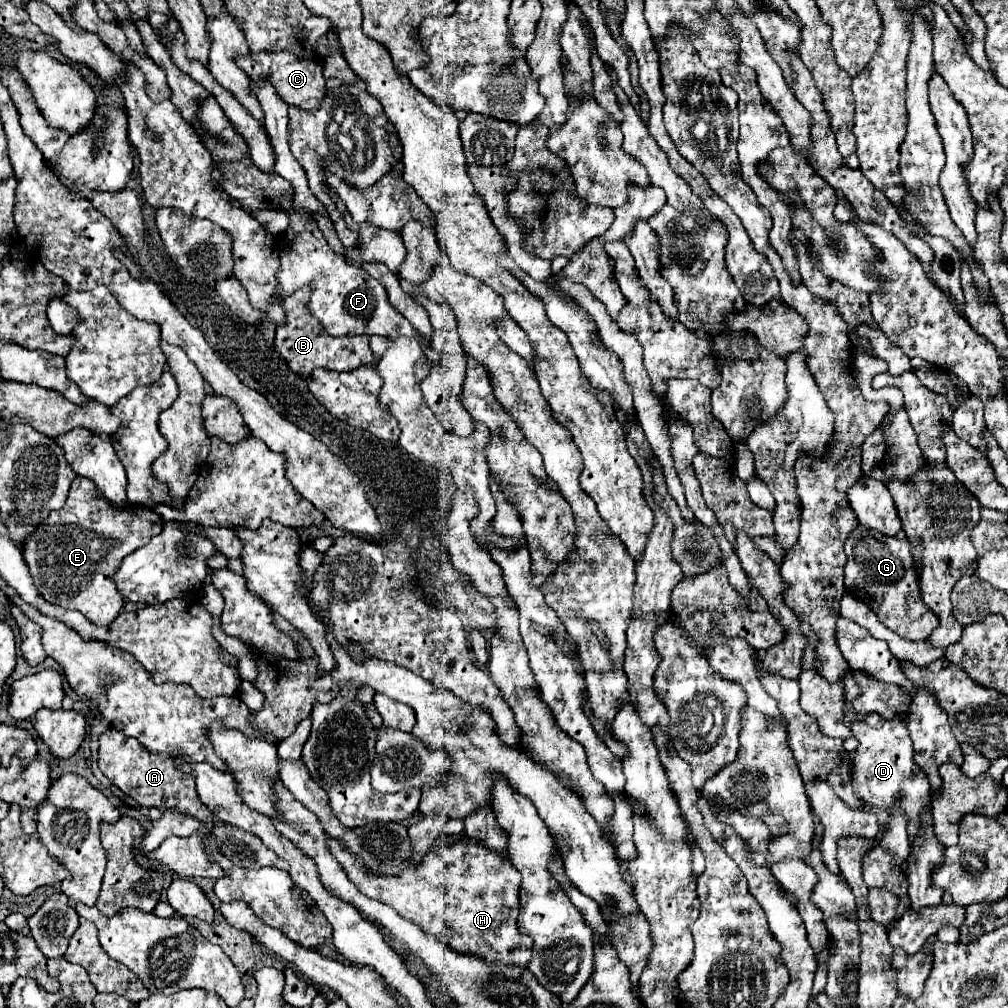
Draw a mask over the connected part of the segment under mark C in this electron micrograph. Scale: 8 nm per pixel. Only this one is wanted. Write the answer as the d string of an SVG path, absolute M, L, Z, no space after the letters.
M274 49L274 51L260 51L260 53L248 53L248 55L236 55L238 67L246 71L248 77L258 79L258 77L268 77L272 85L276 87L278 95L288 103L288 105L298 105L302 109L314 111L318 107L318 101L326 93L326 81L322 75L322 65L318 61L310 59L300 59L298 55L284 51L284 49Z

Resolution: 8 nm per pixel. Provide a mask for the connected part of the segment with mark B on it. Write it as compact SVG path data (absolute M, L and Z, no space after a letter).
M300 289L282 301L288 323L284 327L276 329L274 349L290 365L290 369L302 377L308 377L318 367L342 373L342 371L352 371L366 363L372 363L374 357L368 349L368 337L366 335L364 337L330 337L322 329L322 325L314 317L310 317L310 313L306 311L304 303L306 303L308 295L310 295L308 289Z

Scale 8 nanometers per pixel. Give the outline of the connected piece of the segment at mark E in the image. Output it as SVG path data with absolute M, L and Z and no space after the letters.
M76 477L64 507L52 511L28 537L22 555L38 593L46 601L64 609L82 611L96 625L108 625L124 607L124 597L114 581L122 559L144 547L150 537L158 535L164 519L160 519L154 509L142 505L130 505L124 511L114 509L110 503L94 499L94 487L96 485L90 479Z

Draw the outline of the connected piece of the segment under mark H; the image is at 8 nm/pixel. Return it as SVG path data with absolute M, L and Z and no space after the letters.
M328 837L328 847L332 855L340 861L344 871L348 873L350 881L368 897L378 899L392 909L396 909L404 919L412 921L426 933L434 935L438 941L444 945L452 947L458 953L468 953L468 955L478 955L484 961L492 965L504 965L504 963L514 963L526 967L526 963L532 957L532 939L528 935L520 935L516 917L520 909L520 873L516 867L512 867L510 861L502 859L494 851L488 851L482 845L476 843L456 843L448 849L436 849L424 855L420 867L416 869L406 869L398 877L376 877L372 873L366 873L364 865L350 855L350 851L344 851L344 847Z

